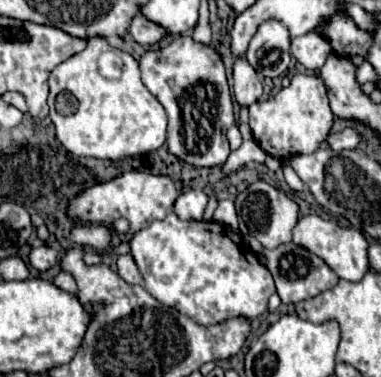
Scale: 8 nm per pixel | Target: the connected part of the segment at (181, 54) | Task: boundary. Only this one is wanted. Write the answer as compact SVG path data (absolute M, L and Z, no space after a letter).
M172 36L168 44L148 50L140 58L142 82L156 96L168 114L168 150L180 160L210 168L226 162L230 146L226 130L234 126L234 100L226 80L222 56L210 46L192 36Z

